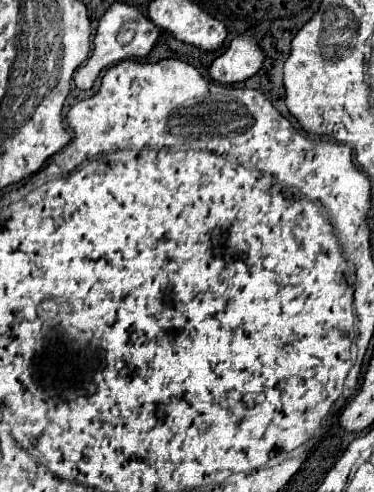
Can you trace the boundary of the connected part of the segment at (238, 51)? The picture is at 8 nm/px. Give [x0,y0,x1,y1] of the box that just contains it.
[209,36,263,86]

